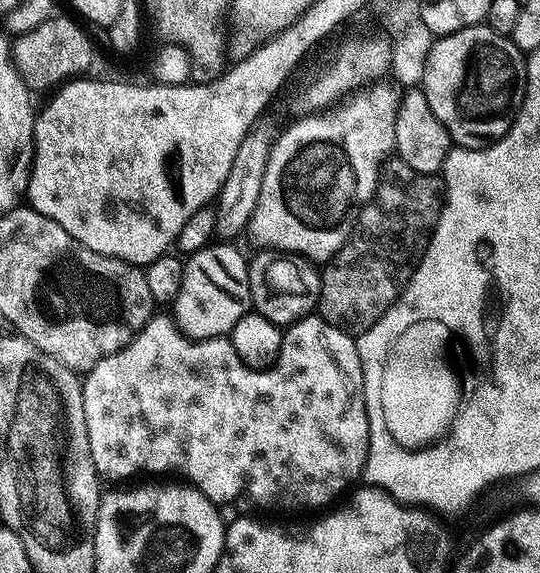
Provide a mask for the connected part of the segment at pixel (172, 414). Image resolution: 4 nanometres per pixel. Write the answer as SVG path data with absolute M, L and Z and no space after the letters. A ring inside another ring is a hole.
M157 312L122 350L99 360L99 364L95 364L87 371L81 383L81 391L91 460L98 475L105 480L110 478L113 484L124 483L121 482L124 478L133 478L136 474L165 474L161 476L176 476L184 480L203 496L211 499L214 504L232 503L233 499L248 491L258 507L274 506L277 510L313 510L316 506L328 507L333 504L328 502L335 501L341 493L344 495L354 485L352 482L356 478L360 479L365 472L365 461L369 455L369 417L365 411L365 381L357 343L354 335L327 324L327 320L319 316L300 318L298 322L288 327L281 340L281 351L277 361L268 370L253 370L239 360L228 337L200 340L186 338L168 313Z

